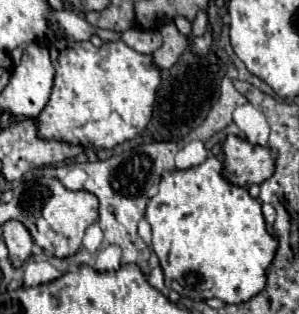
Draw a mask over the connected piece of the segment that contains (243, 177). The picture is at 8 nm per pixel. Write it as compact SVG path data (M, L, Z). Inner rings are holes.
M228 135L222 151L226 155L224 177L234 185L260 185L274 175L274 159L268 147L250 145L246 139Z

